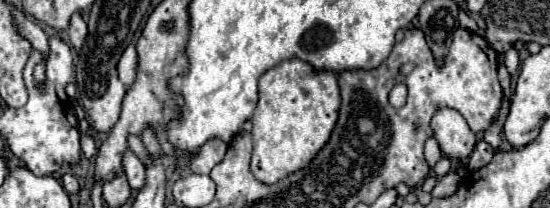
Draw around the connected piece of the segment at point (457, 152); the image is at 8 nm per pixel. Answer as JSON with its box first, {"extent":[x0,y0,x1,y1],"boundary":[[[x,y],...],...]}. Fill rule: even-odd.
{"extent":[432,110,476,162],"boundary":[[[438,110],[432,118],[432,130],[442,154],[450,160],[466,162],[476,146],[476,134],[468,128],[466,120],[456,110]]]}

